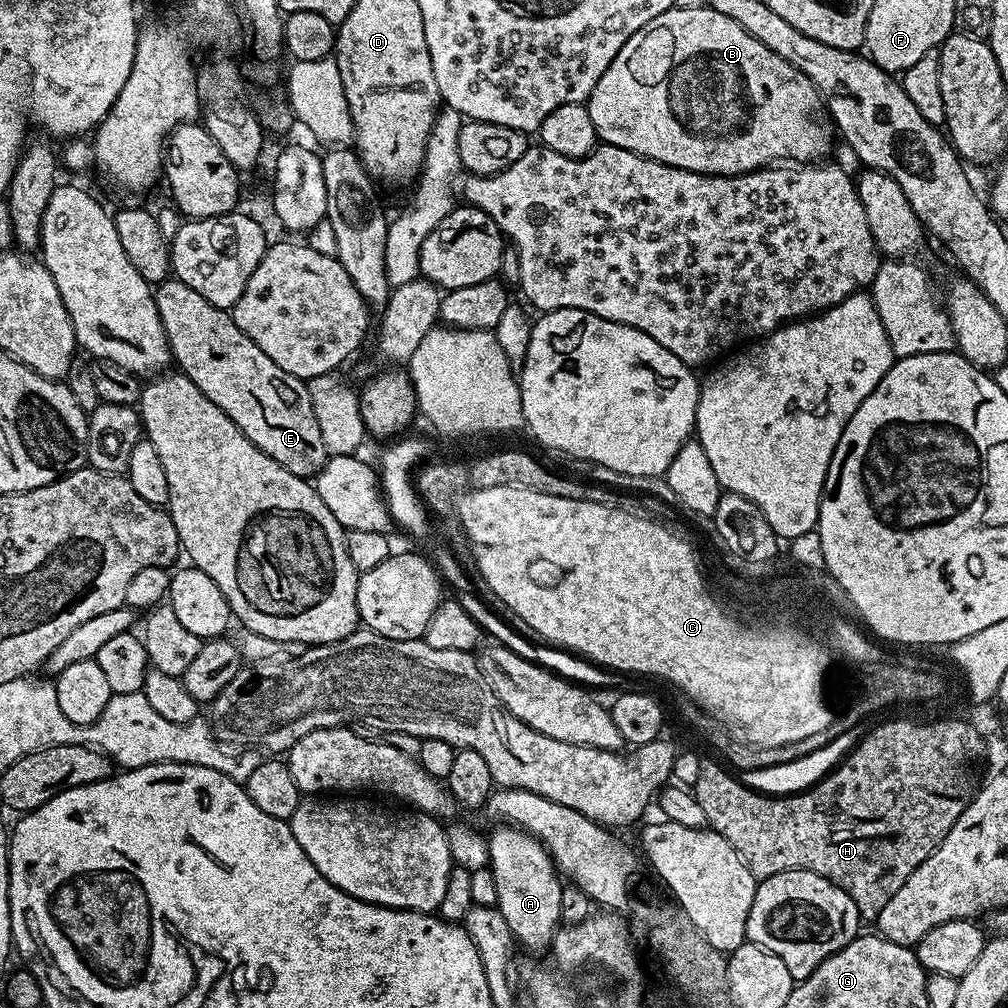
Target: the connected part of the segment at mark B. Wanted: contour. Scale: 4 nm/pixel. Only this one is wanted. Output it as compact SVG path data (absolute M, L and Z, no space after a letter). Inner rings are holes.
M697 6L694 9L678 9L676 7L666 10L666 14L658 14L642 30L638 30L618 50L614 62L598 78L598 86L594 86L591 96L586 101L588 113L596 127L597 137L605 144L613 144L622 150L630 150L639 156L645 156L647 160L657 160L663 164L669 164L682 170L697 172L703 176L741 176L747 172L758 172L762 168L775 165L777 162L820 162L832 148L832 136L834 137L834 125L831 116L828 115L828 107L824 105L824 97L820 91L810 82L802 70L790 66L786 58L778 58L774 50L762 46L758 38L746 34L734 18L726 18L726 14L718 14L718 10L707 6Z

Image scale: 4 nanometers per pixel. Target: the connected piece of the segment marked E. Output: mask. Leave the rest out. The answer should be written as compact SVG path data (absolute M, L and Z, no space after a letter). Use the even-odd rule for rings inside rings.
M169 278L155 285L154 295L162 318L164 340L176 359L175 367L188 376L190 382L194 382L194 386L198 386L198 390L202 390L202 394L210 398L210 402L217 404L239 426L242 434L246 434L246 438L254 442L254 446L274 458L274 462L278 462L295 476L315 478L328 461L329 454L322 442L322 433L311 405L307 383L294 378L294 374L286 374L282 366L270 362L270 358L266 358L266 354L262 354L262 350L258 350L258 346L254 346L254 342L250 342L250 338L242 334L242 330L238 330L231 315L225 309L206 302L206 298L198 294L198 290L190 290L190 286L180 280Z

